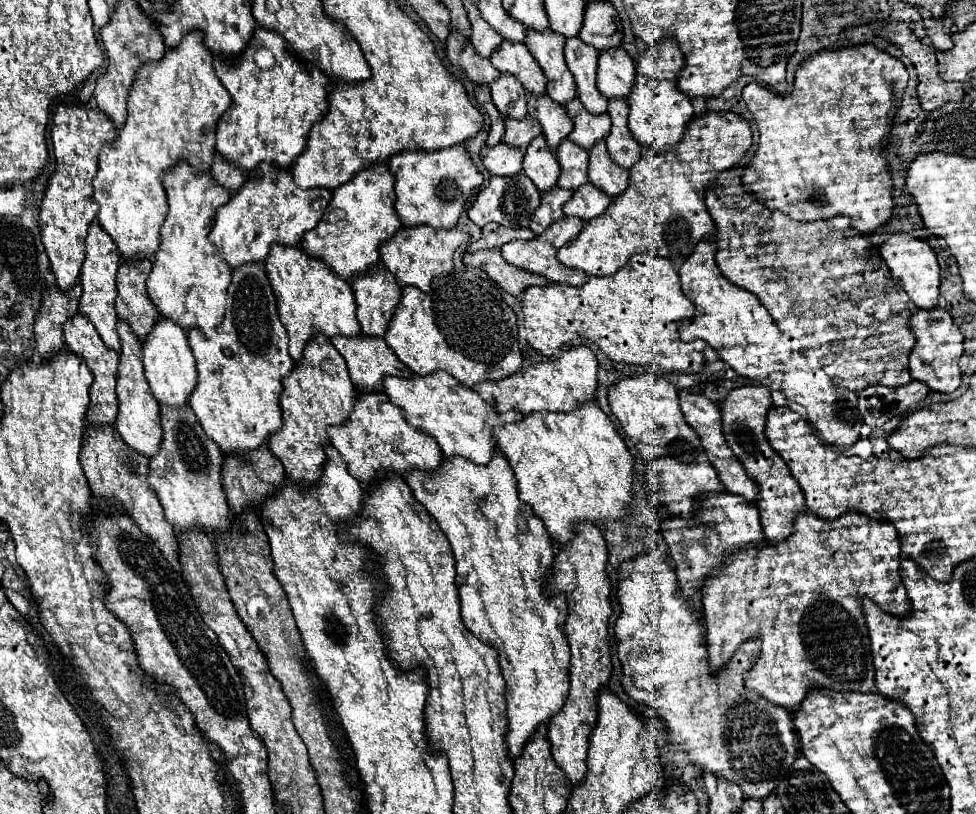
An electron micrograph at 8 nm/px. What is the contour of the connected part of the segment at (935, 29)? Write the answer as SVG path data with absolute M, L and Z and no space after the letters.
M922 14L922 18L924 18L926 34L930 36L934 48L936 50L948 50L948 48L952 48L952 40L950 40L952 18L948 14L944 14L942 18L932 18L930 14Z

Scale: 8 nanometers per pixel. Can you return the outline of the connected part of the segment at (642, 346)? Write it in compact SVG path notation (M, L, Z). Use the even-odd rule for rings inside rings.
M636 254L624 268L610 276L594 276L584 286L572 288L564 284L550 284L550 286L532 286L526 288L522 294L522 312L524 312L524 326L526 326L526 340L528 344L542 356L550 358L570 350L572 346L582 346L586 342L596 344L610 360L628 366L656 366L666 372L676 374L696 374L704 368L704 354L706 342L695 340L685 343L680 340L678 328L692 320L694 306L682 294L680 280L674 270L674 264L668 258L656 254Z

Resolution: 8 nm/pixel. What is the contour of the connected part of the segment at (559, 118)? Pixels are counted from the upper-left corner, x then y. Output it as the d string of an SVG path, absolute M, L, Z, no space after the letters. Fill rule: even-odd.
M528 96L528 114L540 122L550 150L556 150L558 144L564 138L568 138L568 134L574 128L564 106L556 104L548 96L534 96L534 98Z

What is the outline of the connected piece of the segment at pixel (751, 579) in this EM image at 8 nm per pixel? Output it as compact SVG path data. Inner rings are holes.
M802 512L796 522L794 522L794 532L788 536L784 542L776 546L764 546L762 550L752 548L752 550L738 550L734 552L726 564L708 576L706 586L704 586L704 622L706 622L706 642L708 642L708 662L712 672L720 670L724 664L728 664L734 656L734 652L740 648L740 640L760 640L762 650L758 656L758 664L746 674L746 688L756 690L762 698L776 706L784 706L786 710L798 710L804 696L810 694L810 688L820 688L820 690L840 690L840 692L864 692L870 694L874 690L874 666L872 666L872 652L870 652L870 640L868 640L868 630L864 624L864 614L862 614L862 600L870 598L876 602L884 612L900 618L910 616L910 598L906 596L906 588L900 578L900 562L902 562L902 552L900 552L900 540L896 530L888 522L878 522L870 520L866 516L860 516L858 512L846 512L834 522L824 522L816 518L810 512Z

